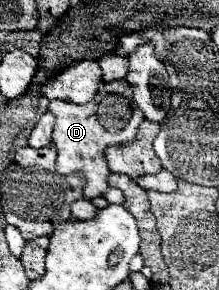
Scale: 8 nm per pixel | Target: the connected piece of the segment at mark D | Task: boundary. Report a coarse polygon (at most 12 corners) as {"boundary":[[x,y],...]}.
{"boundary":[[126,81],[86,105],[54,99],[56,169],[108,189],[104,149],[136,137],[142,111]]}

